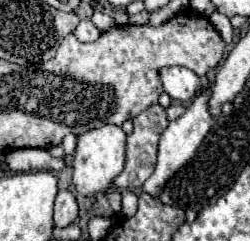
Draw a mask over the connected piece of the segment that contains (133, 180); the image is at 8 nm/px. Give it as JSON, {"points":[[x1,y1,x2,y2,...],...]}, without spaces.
{"points":[[153,103,133,119,133,133,127,135,127,159,121,175,113,179,115,189,143,187,153,175,157,163,157,143,161,133,167,129,167,111]]}

